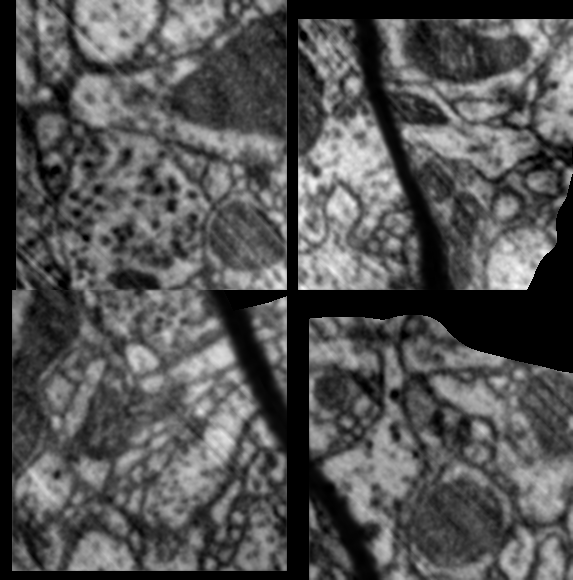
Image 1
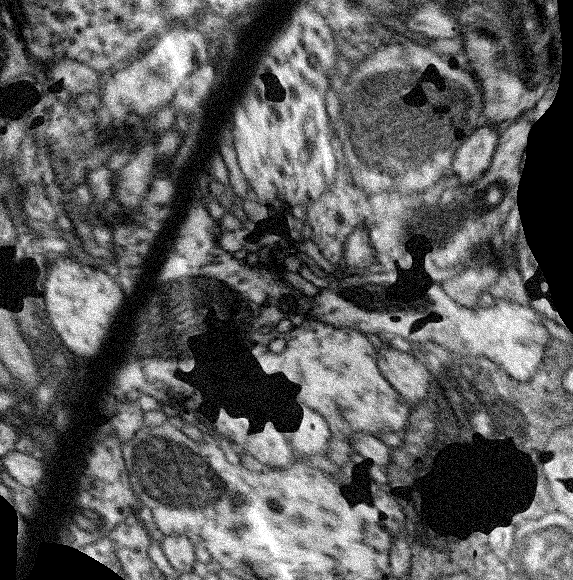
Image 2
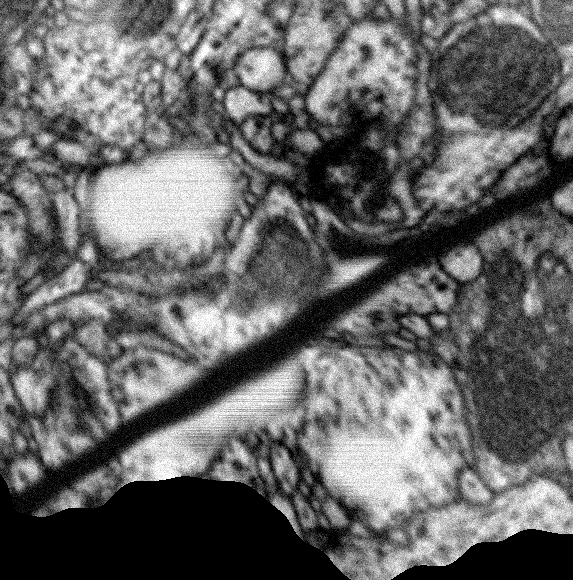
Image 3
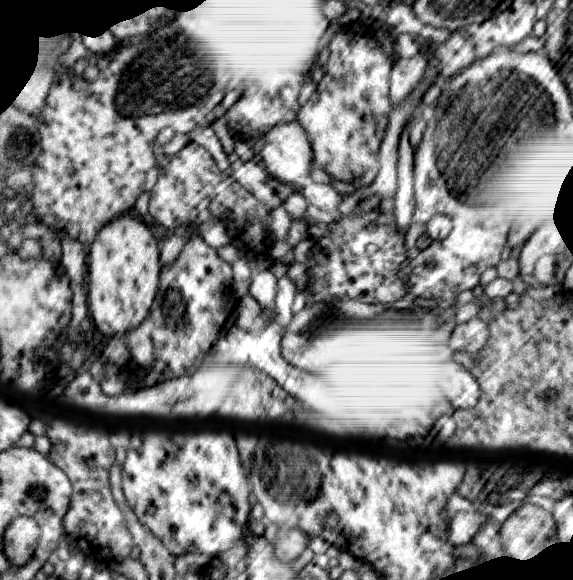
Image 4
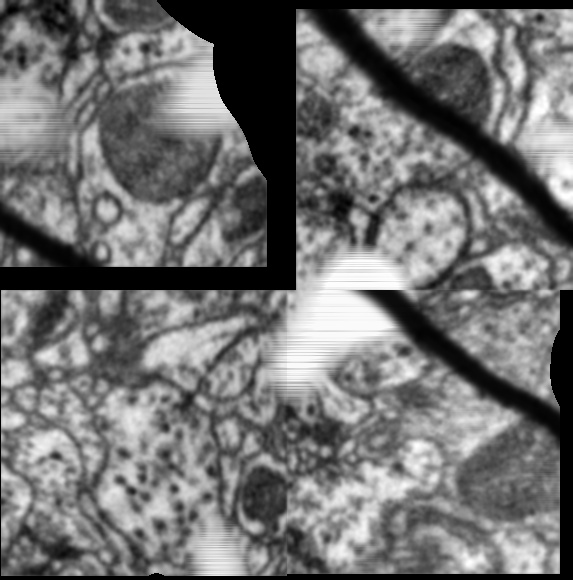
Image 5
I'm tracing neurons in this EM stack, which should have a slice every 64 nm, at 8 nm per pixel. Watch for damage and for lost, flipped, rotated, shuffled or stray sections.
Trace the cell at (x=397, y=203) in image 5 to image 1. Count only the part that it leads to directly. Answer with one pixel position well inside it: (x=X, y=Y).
(x=116, y=9)

